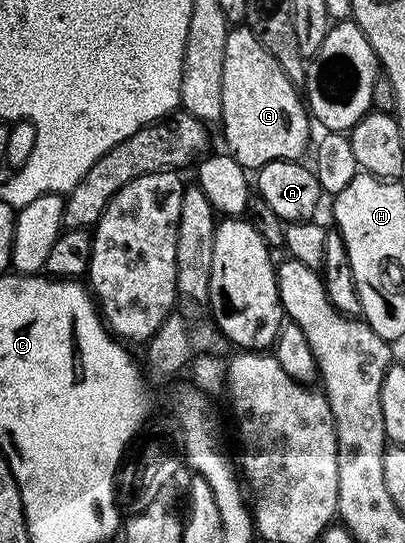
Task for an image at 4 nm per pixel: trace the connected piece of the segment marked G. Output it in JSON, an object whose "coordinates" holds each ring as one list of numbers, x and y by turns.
{"coordinates":[[246,26,231,29,226,38,226,58,222,58,222,114,220,124,224,128,227,151,245,170,258,170,275,160,299,161,308,148,308,124,310,113,298,91,297,85,278,66,278,62,258,42,258,38]]}

